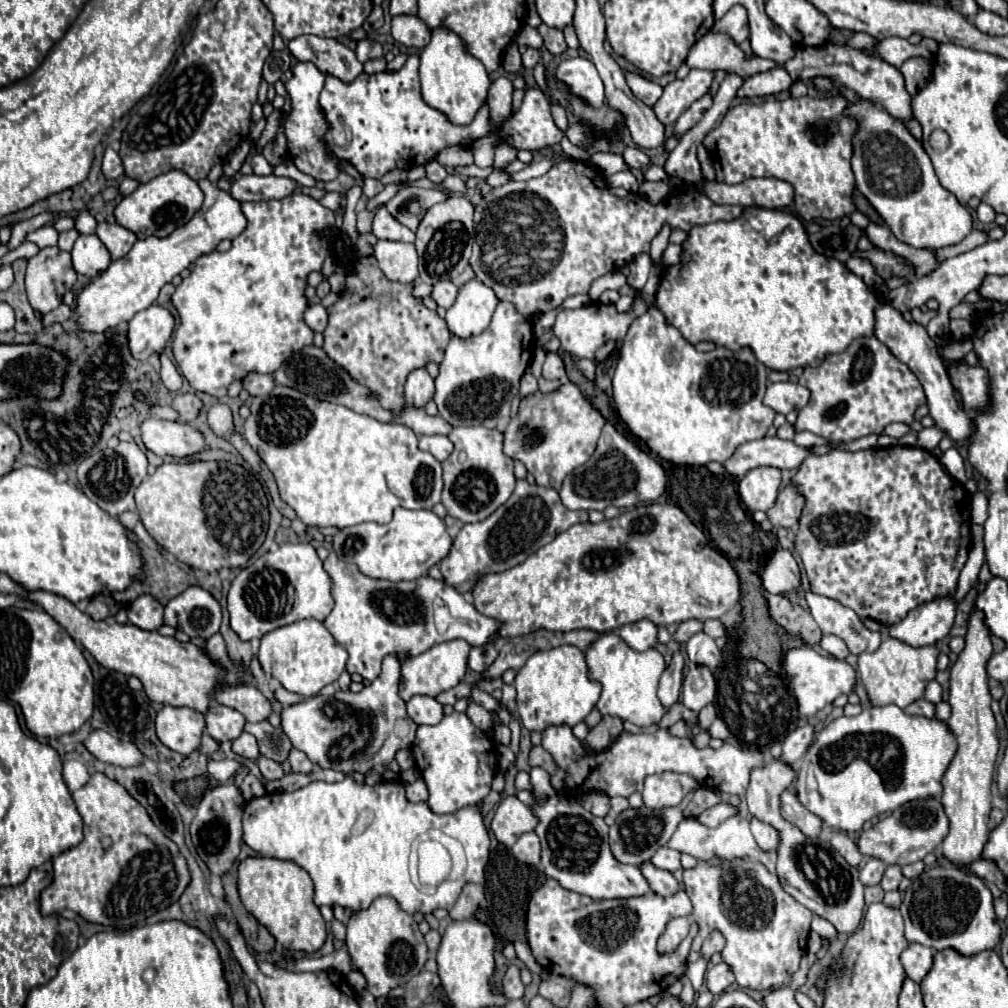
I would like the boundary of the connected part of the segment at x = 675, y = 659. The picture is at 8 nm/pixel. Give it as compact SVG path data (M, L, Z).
M676 652L672 656L672 662L662 672L658 684L658 698L664 704L664 708L670 708L674 702L678 702L680 688L682 688L682 670L684 670L684 656Z

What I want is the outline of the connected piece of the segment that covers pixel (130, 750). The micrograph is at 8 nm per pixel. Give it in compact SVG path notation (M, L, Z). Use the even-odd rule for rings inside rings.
M90 730L90 734L80 742L100 762L124 768L144 762L144 756L140 756L140 750L132 742L122 742L120 738L114 738L104 730Z

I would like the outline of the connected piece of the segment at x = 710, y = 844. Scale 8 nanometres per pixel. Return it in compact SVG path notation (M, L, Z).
M732 816L728 820L724 820L720 826L716 828L708 828L704 824L700 824L696 818L684 818L676 832L672 834L672 838L666 842L668 848L674 848L678 852L686 852L698 860L712 860L712 858L722 858L722 860L732 860L732 858L748 858L748 860L760 860L770 872L776 870L776 852L762 852L750 832L750 824L740 818L740 816Z

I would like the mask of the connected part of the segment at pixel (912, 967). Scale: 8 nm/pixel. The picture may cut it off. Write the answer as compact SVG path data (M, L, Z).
M916 942L908 944L908 948L900 954L900 962L906 970L906 976L912 978L914 982L920 982L932 968L932 956L934 956L932 948Z

